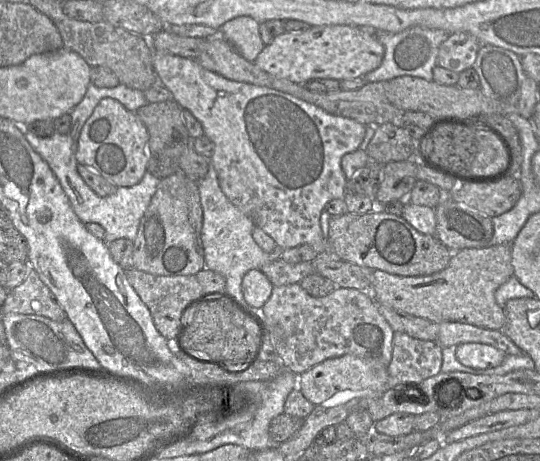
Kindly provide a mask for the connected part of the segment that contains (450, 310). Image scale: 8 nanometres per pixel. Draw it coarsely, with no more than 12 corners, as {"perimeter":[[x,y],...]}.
{"perimeter":[[511,245],[467,248],[427,276],[372,270],[379,304],[502,330]]}

